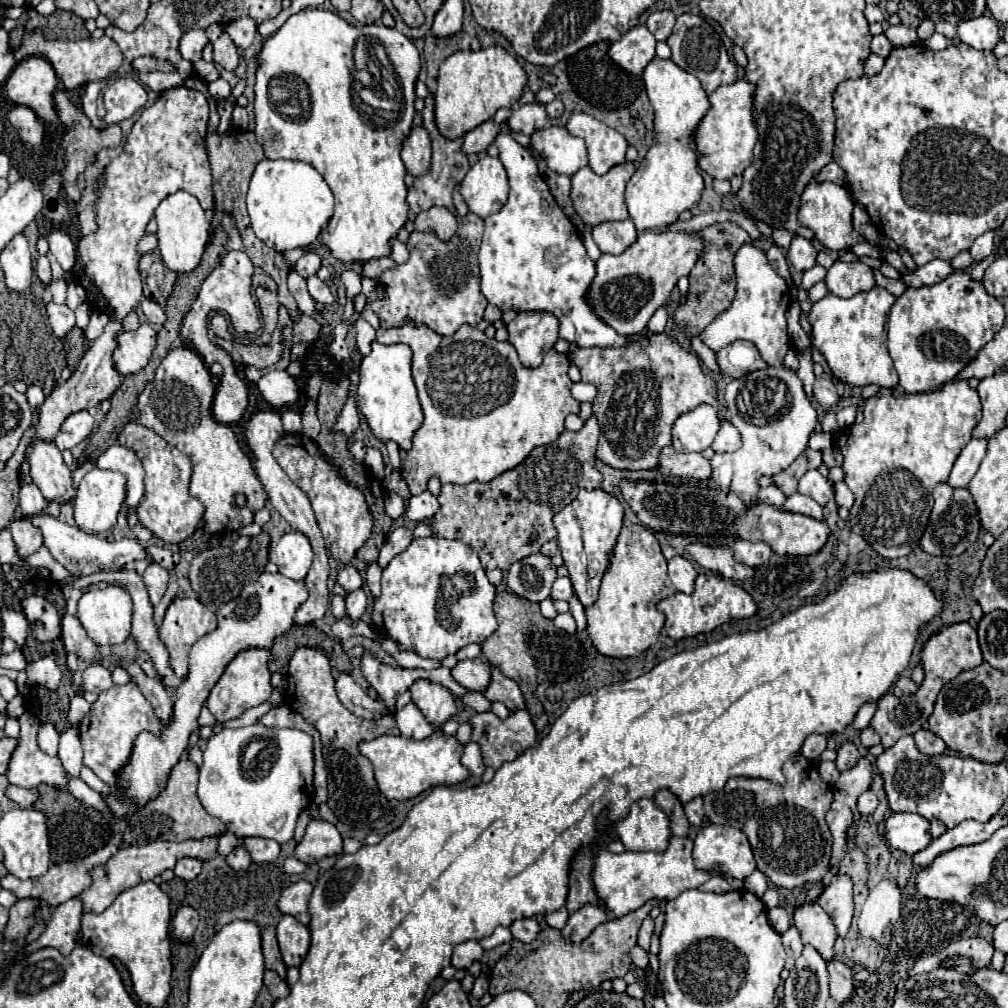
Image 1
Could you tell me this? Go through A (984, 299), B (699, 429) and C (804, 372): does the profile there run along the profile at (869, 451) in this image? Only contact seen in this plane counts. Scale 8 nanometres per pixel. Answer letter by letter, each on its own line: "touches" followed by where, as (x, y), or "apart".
A: touches (911, 393)
B: apart
C: apart

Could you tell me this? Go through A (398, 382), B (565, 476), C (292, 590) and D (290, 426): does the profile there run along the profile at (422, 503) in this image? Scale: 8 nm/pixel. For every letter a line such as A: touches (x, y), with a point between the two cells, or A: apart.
A: apart
B: touches (438, 509)
C: apart
D: apart

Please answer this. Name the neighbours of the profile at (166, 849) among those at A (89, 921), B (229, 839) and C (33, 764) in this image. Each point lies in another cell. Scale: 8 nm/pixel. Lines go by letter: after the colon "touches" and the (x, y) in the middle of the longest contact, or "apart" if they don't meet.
A: touches (117, 896)
B: touches (216, 847)
C: apart

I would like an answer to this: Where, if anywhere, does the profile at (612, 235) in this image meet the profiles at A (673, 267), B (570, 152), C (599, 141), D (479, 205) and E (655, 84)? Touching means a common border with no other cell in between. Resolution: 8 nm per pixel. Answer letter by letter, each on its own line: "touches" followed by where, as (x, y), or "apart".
A: touches (624, 250)
B: apart
C: apart
D: apart
E: touches (633, 224)

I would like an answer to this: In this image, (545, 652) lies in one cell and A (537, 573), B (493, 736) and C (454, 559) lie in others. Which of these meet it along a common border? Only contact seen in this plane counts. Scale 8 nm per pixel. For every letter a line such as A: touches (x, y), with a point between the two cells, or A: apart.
A: touches (521, 596)
B: touches (532, 720)
C: touches (495, 618)

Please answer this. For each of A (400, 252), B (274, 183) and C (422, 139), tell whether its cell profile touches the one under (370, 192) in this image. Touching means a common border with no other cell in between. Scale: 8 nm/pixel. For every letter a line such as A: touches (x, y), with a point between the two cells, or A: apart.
A: touches (391, 246)
B: touches (323, 180)
C: touches (401, 149)

